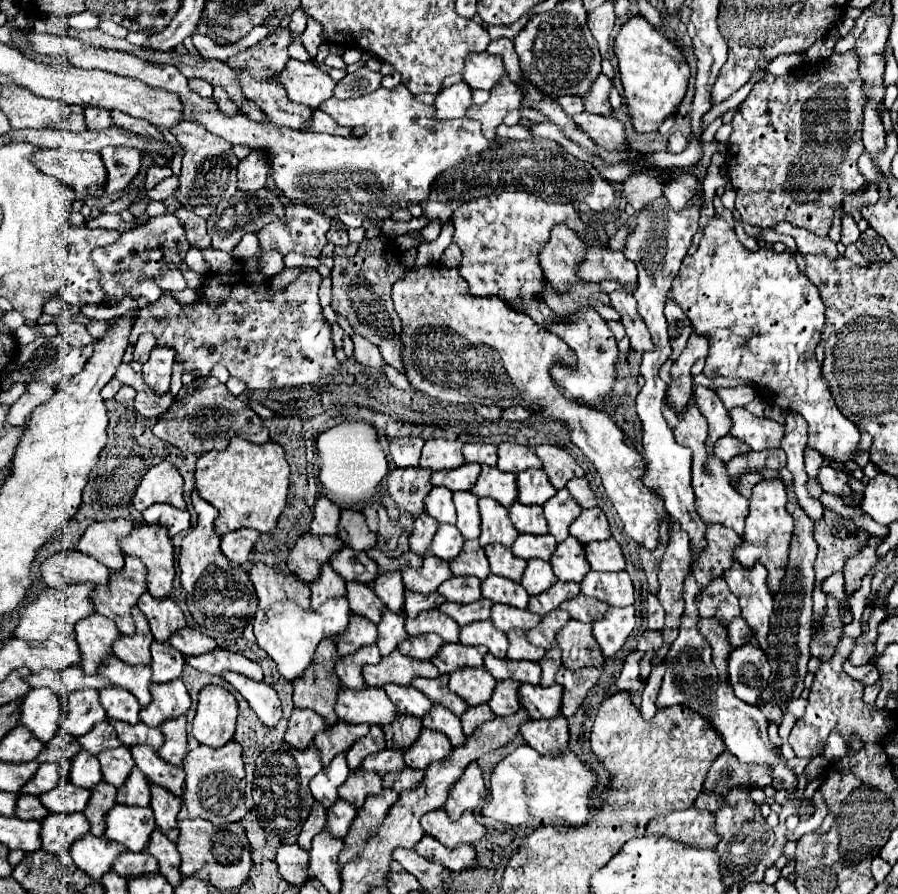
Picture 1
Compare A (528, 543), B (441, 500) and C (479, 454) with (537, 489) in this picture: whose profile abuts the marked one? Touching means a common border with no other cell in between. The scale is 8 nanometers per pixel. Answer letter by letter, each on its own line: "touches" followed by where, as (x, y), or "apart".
A: apart
B: apart
C: apart

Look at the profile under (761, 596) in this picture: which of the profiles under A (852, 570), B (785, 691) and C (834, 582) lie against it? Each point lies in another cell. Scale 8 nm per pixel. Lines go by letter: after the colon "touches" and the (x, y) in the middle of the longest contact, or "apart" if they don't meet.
A: apart
B: touches (769, 622)
C: apart

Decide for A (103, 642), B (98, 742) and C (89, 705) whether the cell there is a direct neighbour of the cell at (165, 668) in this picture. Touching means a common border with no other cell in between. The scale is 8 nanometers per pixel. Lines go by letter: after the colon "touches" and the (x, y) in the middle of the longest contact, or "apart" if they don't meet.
A: apart
B: apart
C: apart

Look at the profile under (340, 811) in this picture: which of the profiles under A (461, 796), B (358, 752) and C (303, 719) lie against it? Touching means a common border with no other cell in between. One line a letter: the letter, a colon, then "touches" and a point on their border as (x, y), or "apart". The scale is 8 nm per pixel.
A: apart
B: apart
C: apart

